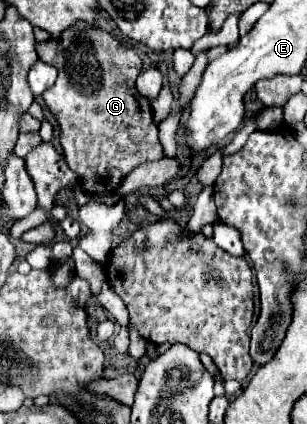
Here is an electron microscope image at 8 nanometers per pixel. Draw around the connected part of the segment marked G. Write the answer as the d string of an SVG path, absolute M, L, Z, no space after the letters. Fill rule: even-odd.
M78 22L72 30L66 30L60 36L60 42L44 42L36 46L38 58L58 70L58 80L48 88L42 98L48 110L54 114L60 128L60 146L62 156L70 170L78 176L78 184L88 194L114 194L126 174L136 166L152 160L160 160L162 144L158 140L158 126L152 118L150 100L136 90L136 78L142 72L142 60L134 50L124 48L116 38L100 28L88 28Z

